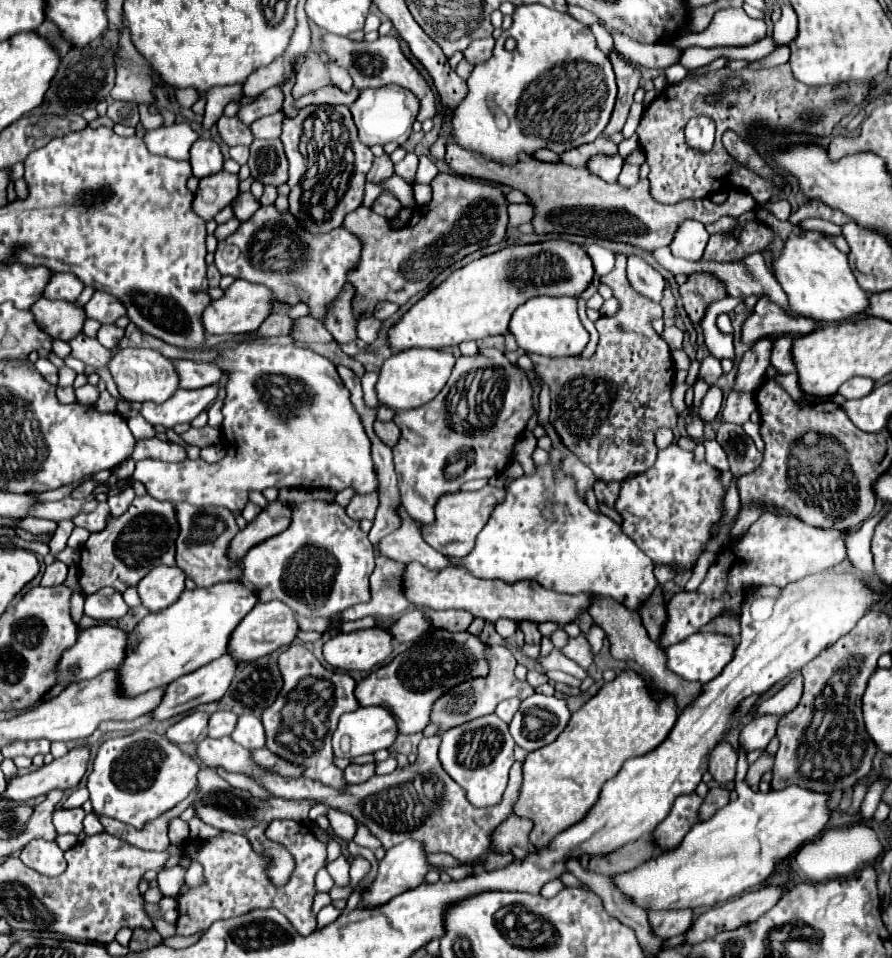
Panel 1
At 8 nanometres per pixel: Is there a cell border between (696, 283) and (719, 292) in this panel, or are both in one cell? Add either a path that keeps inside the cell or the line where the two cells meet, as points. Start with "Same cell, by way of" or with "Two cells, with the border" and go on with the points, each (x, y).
Same cell, by way of (706, 293)

